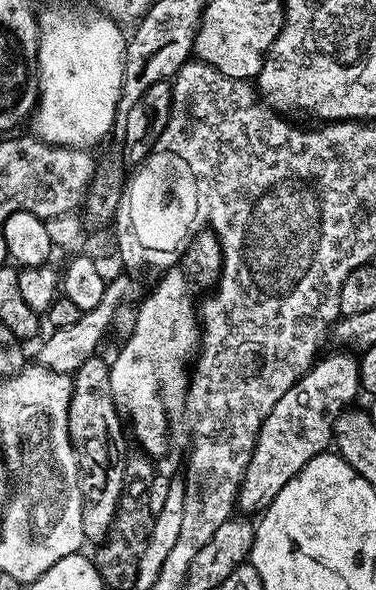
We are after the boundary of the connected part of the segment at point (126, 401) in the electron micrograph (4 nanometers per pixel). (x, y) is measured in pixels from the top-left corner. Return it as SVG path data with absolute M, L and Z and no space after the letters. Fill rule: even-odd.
M186 284L156 285L154 292L146 292L141 297L137 309L136 330L132 330L114 360L109 361L110 385L115 404L128 417L129 431L130 428L134 431L142 447L139 449L151 458L159 458L170 444L166 437L170 424L166 421L166 404L162 396L174 396L177 392L182 394L187 391L187 364L200 344L200 320L196 315L196 300L194 304Z

